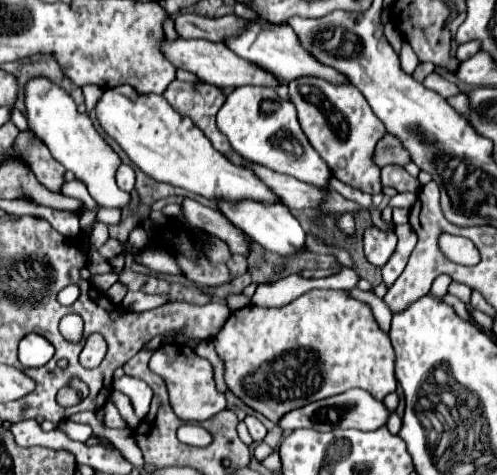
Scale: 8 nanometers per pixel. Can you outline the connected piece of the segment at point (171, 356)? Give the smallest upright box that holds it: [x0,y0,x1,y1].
[149,343,227,421]

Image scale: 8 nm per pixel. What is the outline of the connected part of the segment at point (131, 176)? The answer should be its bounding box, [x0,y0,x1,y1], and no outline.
[117,165,135,193]

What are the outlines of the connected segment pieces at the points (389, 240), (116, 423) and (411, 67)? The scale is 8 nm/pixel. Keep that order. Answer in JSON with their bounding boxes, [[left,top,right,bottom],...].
[[363,225,397,267],[105,401,128,429],[399,39,419,73]]

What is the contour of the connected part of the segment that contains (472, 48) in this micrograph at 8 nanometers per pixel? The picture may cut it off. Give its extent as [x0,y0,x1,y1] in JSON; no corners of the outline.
[457,41,479,61]

